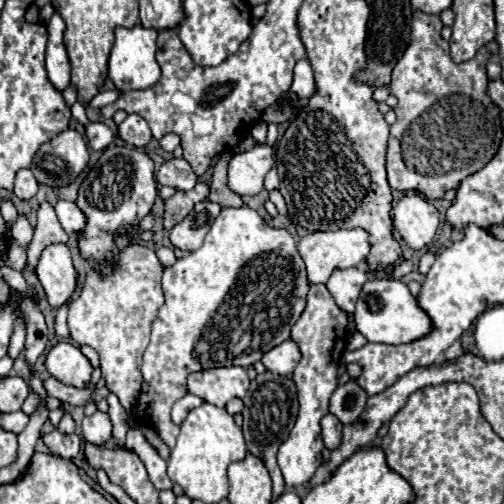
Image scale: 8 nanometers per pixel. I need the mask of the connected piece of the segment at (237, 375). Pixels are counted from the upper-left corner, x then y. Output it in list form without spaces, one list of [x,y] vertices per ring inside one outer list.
[[[212,368],[188,376],[188,392],[200,396],[214,406],[226,406],[232,398],[244,398],[250,378],[246,368]]]

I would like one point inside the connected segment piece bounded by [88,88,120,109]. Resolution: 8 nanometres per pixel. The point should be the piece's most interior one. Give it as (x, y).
(103, 98)

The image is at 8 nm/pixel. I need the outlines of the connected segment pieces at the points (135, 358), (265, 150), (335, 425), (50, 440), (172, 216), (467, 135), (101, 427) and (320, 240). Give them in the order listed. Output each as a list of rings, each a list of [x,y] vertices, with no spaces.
[[[130,244],[128,248],[124,248],[120,252],[118,262],[110,272],[96,270],[96,268],[90,270],[84,278],[80,296],[76,300],[72,300],[72,304],[70,304],[68,328],[70,328],[72,340],[78,342],[80,346],[88,344],[100,354],[100,368],[102,368],[102,378],[106,380],[106,388],[120,398],[120,404],[124,408],[132,408],[136,402],[136,396],[140,394],[142,354],[150,342],[150,326],[152,326],[160,306],[164,304],[160,280],[162,280],[162,264],[158,262],[154,250],[150,250],[142,244]]]
[[[256,144],[252,150],[236,154],[228,168],[228,188],[238,196],[254,196],[264,188],[266,174],[276,166],[274,148],[268,144]]]
[[[328,412],[328,414],[320,420],[320,426],[322,426],[322,440],[324,440],[324,446],[326,446],[328,450],[338,448],[340,438],[342,438],[342,422],[340,422],[334,414]]]
[[[58,430],[42,436],[44,444],[50,448],[54,456],[72,460],[80,452],[80,438],[76,434],[60,434]]]
[[[198,182],[192,190],[176,192],[172,198],[168,198],[164,206],[164,228],[172,230],[180,220],[184,220],[198,202],[208,198],[208,190],[210,188],[206,182]]]
[[[420,10],[412,12],[412,42],[408,44],[408,50],[404,52],[400,62],[396,62],[392,70],[392,82],[388,86],[390,94],[398,98],[398,106],[394,108],[396,122],[390,126],[386,154],[388,184],[392,190],[424,194],[426,200],[444,198],[446,190],[458,188],[464,178],[484,168],[498,152],[502,140],[500,108],[486,94],[488,88],[486,62],[492,54],[498,52],[498,44],[490,42],[478,50],[474,60],[468,60],[466,64],[456,64],[450,58],[448,42],[442,40],[440,30],[442,30],[440,16],[424,14]]]
[[[96,410],[92,416],[86,416],[82,420],[82,432],[86,442],[102,446],[112,438],[112,422],[106,422],[106,414]]]
[[[360,228],[332,230],[332,232],[312,232],[312,234],[306,234],[298,244],[298,252],[300,252],[300,256],[302,256],[304,264],[306,264],[310,284],[326,282],[334,268],[360,266],[368,258],[368,250],[370,250],[368,232],[360,230]]]

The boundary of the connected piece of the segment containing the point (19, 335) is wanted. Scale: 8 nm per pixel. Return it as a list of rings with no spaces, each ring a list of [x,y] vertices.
[[[16,320],[16,330],[12,334],[12,340],[10,340],[10,350],[8,354],[12,358],[18,358],[22,348],[24,348],[24,336],[26,336],[26,328],[24,328],[24,322],[22,320]]]

